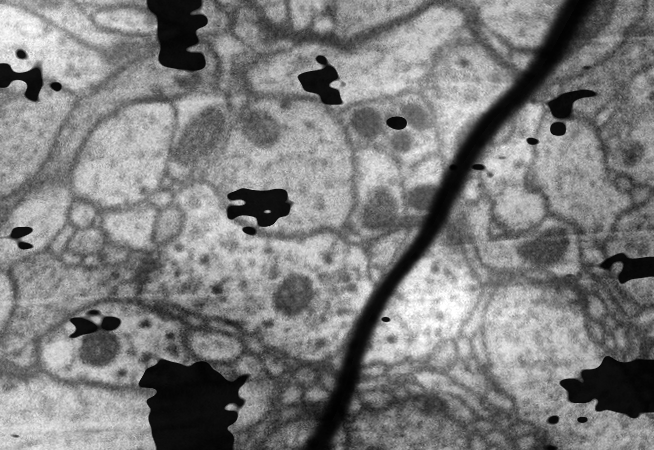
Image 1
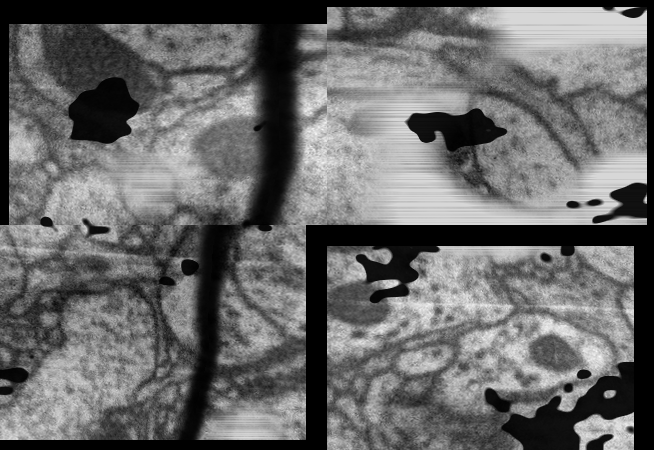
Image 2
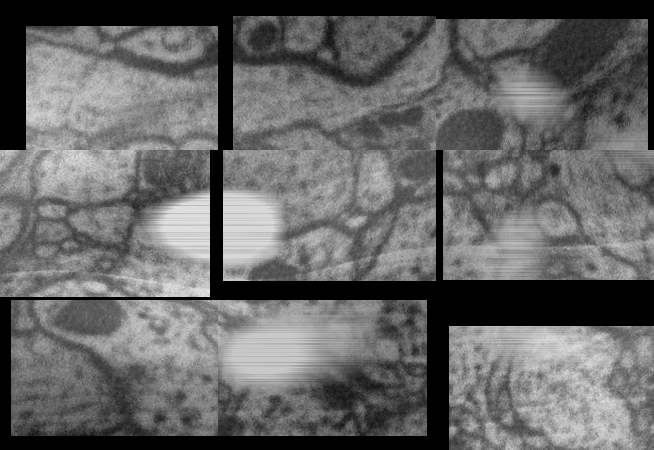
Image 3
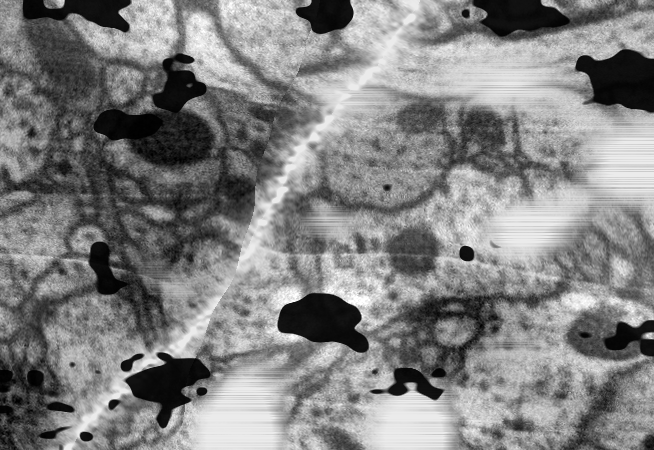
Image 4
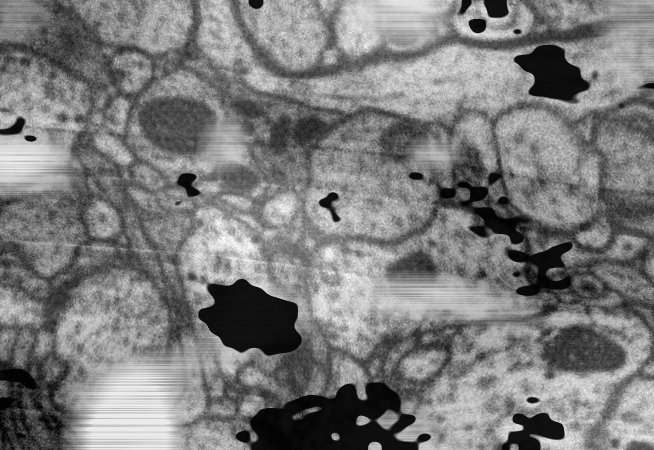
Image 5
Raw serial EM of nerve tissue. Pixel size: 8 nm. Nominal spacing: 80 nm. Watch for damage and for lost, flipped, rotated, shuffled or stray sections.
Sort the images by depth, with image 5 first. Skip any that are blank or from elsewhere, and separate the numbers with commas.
5, 4, 3, 2, 1

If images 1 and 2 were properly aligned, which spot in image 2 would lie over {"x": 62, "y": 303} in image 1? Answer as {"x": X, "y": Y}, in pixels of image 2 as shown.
{"x": 574, "y": 310}

